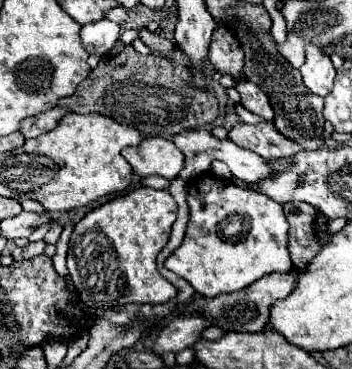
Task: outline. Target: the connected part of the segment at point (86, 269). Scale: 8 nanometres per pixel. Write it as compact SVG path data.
M135 188L93 208L75 224L67 252L67 272L81 302L93 308L113 308L129 302L163 304L173 298L177 290L157 272L155 258L167 244L175 218L177 204L167 190Z

